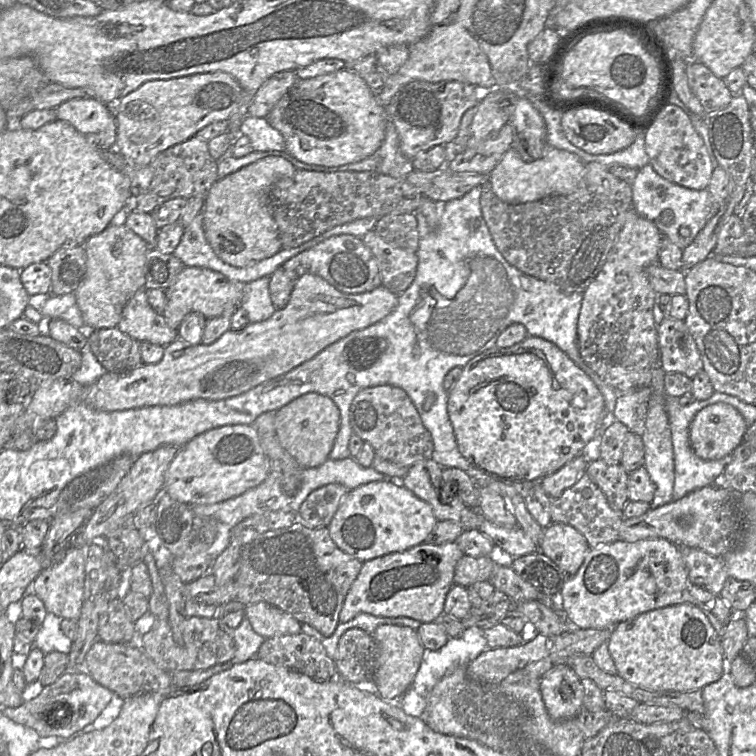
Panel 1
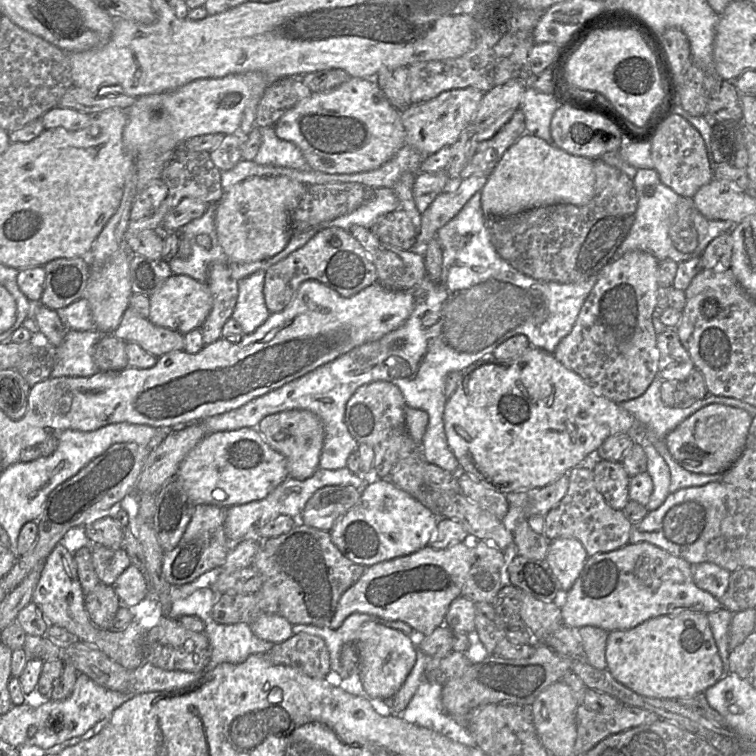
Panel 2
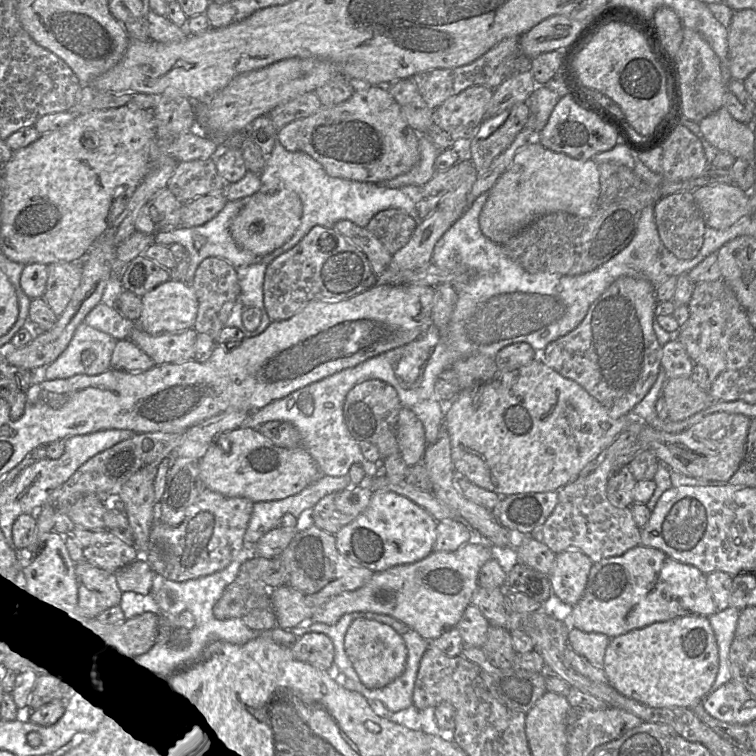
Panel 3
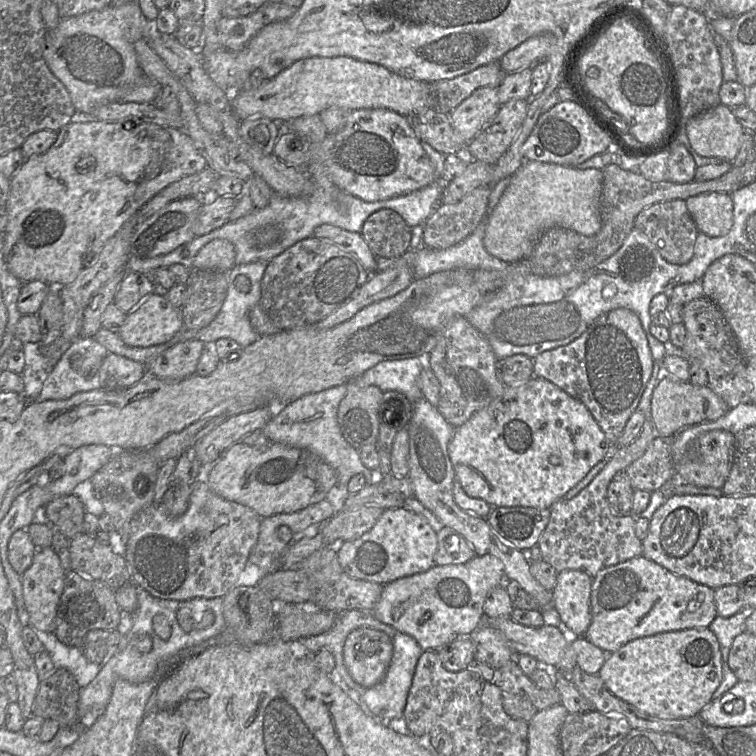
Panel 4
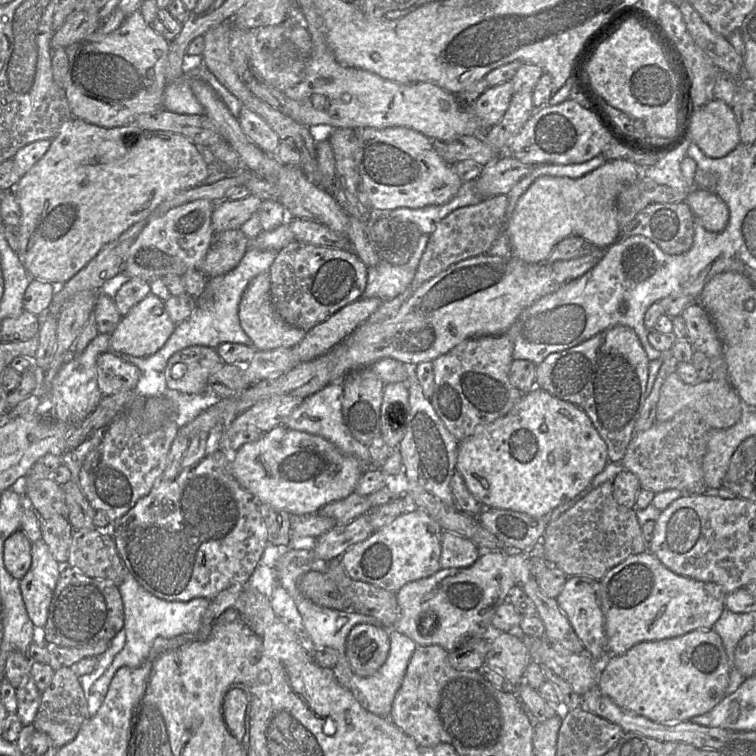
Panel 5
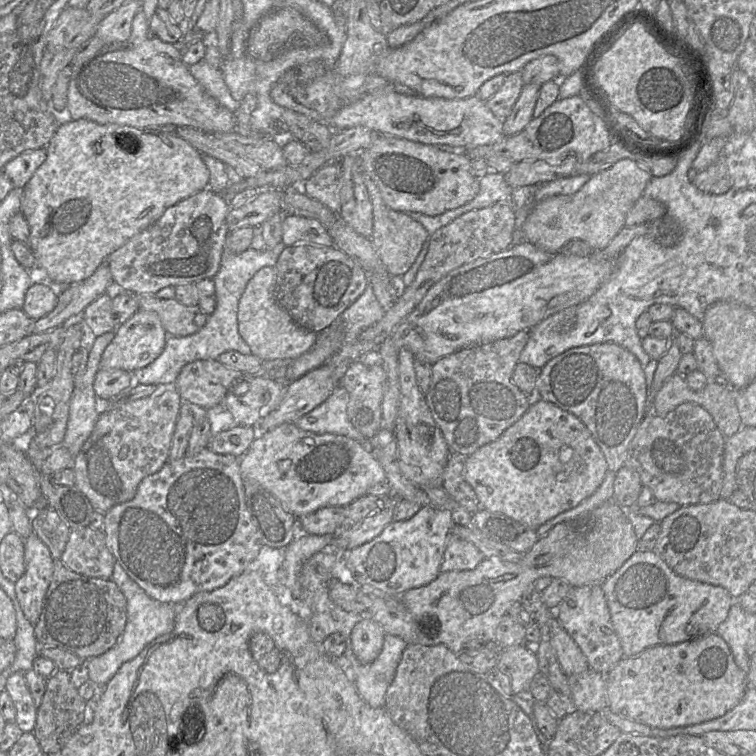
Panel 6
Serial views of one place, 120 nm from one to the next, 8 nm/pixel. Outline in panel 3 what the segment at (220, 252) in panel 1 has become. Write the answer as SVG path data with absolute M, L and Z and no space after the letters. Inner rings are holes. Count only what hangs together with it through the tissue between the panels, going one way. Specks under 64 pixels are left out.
M292 191L276 193L257 192L240 210L230 224L230 233L235 243L243 250L257 254L270 254L284 245L294 234L301 222L303 212L299 196Z

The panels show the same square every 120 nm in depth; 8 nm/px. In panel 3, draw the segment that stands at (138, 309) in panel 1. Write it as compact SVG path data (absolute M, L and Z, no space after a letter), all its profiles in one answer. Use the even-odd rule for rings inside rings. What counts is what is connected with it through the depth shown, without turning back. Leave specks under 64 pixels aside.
M134 322L128 339L146 353L155 365L193 360L198 333L194 328L150 335Z

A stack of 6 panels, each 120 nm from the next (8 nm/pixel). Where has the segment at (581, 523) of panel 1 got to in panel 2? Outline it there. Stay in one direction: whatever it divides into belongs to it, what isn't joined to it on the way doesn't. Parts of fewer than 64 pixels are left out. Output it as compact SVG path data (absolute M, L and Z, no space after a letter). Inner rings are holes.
M575 467L568 472L569 487L556 508L545 518L544 536L549 540L574 538L581 542L588 556L607 553L630 543L632 523L622 510L614 510L596 488L592 469Z

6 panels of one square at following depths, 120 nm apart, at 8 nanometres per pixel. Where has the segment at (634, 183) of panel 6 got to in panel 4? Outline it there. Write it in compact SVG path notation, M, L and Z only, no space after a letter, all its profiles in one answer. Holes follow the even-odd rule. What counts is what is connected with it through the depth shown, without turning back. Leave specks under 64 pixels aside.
M524 161L511 176L497 205L486 217L484 246L488 253L508 263L530 257L547 230L560 227L584 236L597 234L602 227L601 196L603 171Z

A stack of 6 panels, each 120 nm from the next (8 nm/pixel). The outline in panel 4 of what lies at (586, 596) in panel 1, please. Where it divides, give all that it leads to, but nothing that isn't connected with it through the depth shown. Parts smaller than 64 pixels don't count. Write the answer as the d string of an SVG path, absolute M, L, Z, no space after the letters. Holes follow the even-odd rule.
M641 555L603 568L593 577L590 596L591 622L584 636L592 644L611 654L638 638L663 632L708 628L718 615L714 595L715 590L712 588L676 575Z

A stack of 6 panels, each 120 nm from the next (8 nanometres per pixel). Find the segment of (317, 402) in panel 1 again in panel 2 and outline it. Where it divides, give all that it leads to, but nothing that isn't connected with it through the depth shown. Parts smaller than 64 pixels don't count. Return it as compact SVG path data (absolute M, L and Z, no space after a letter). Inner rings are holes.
M288 410L275 413L263 418L256 428L267 444L285 457L289 476L304 480L319 468L325 431L321 420L311 411Z

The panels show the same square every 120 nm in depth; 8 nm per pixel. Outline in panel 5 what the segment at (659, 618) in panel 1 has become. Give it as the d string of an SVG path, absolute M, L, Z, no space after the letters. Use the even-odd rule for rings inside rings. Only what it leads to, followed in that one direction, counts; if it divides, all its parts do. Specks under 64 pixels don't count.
M712 629L694 630L679 637L663 639L659 641L644 641L634 645L622 655L611 655L601 666L598 686L601 691L608 696L620 708L643 716L656 723L675 723L688 721L693 717L703 715L713 709L721 700L727 696L725 694L729 684L729 666L727 655L722 644L721 637Z

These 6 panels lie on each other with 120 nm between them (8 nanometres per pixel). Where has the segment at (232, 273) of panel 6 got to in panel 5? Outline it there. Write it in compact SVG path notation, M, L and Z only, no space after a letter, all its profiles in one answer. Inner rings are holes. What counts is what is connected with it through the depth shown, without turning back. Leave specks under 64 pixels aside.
M250 244L236 268L224 275L208 278L204 292L196 299L196 309L190 317L176 325L172 335L160 350L146 357L118 355L123 361L137 366L142 375L148 370L164 372L170 357L190 346L206 346L216 349L225 342L252 346L252 340L240 325L239 303L251 280L259 274L268 272L278 253L279 251L275 250L260 250Z

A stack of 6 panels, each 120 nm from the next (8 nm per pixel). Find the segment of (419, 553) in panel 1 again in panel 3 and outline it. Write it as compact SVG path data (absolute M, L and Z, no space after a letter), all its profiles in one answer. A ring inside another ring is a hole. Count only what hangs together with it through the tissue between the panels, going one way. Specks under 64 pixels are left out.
M466 543L452 552L433 551L417 562L375 572L364 586L342 593L321 606L312 605L301 592L282 585L269 593L270 609L275 616L275 627L287 631L303 624L332 625L345 614L371 612L397 619L430 642L455 628L471 604L482 566L490 559L488 547Z

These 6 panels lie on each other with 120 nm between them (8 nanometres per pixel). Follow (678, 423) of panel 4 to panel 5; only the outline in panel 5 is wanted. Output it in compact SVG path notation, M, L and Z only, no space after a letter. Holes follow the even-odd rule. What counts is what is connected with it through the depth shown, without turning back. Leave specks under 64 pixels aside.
M673 371L666 377L661 387L656 409L656 422L668 421L685 408L697 411L712 429L721 430L735 425L740 420L746 406L729 382L711 379L686 384L676 371Z

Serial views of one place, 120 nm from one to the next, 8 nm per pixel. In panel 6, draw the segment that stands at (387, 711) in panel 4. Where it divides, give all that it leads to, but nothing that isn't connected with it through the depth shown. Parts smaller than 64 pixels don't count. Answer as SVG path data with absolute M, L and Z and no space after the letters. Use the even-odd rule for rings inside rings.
M386 634L379 656L371 663L363 664L355 657L350 638L345 639L347 656L352 675L361 698L373 708L384 708L387 689L394 679L403 651L408 643L403 639Z

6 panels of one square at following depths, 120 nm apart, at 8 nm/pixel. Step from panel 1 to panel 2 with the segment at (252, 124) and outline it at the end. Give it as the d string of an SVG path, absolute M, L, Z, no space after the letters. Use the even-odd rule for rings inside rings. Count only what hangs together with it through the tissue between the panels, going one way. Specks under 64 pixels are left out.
M260 127L261 146L254 158L258 165L278 166L299 171L310 169L301 150L291 142L277 137L274 127Z

